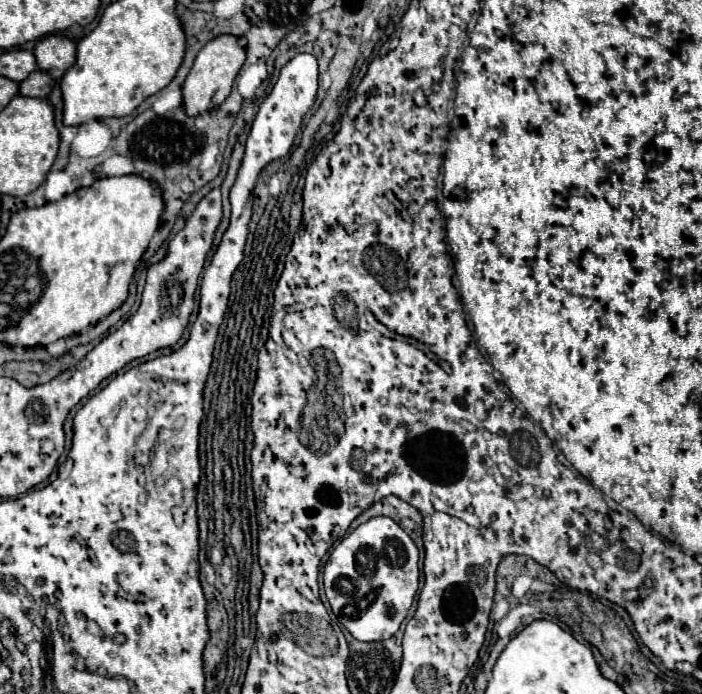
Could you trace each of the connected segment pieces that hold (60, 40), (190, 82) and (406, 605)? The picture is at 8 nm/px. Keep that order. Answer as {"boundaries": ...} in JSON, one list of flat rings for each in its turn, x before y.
{"boundaries":[[[59,34,45,36,37,42,33,56,37,60,37,68,43,72,49,70,67,70,75,64,75,44]],[[225,34,225,36,211,40,209,44,205,44,199,50,195,64,183,82,185,112,189,112,189,116,199,116,201,112,211,112,213,108,219,108,231,94,233,80,235,80,237,72,241,70,243,62,245,62,245,48,239,44,239,40,235,36]],[[377,516,359,524,329,554,323,586,333,614,361,642,391,638,407,616,419,588,419,550,391,518]]]}

